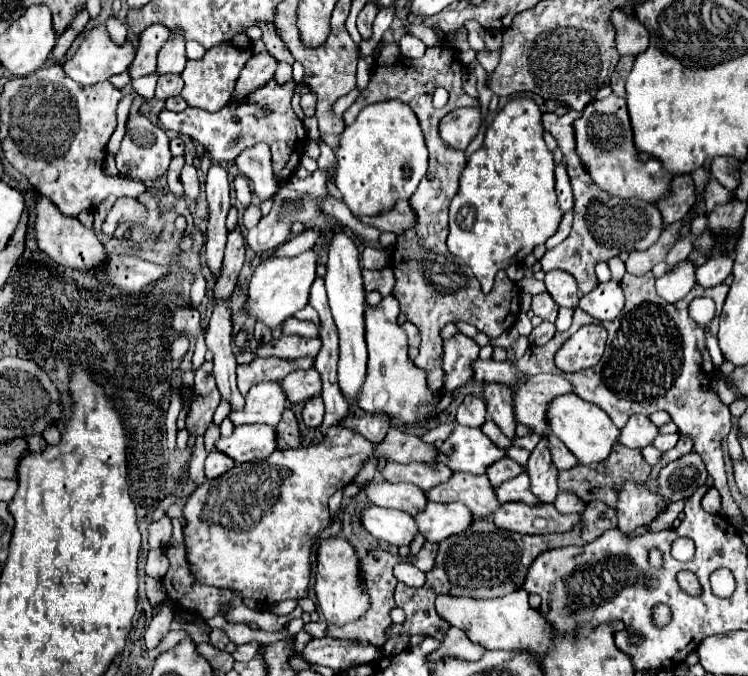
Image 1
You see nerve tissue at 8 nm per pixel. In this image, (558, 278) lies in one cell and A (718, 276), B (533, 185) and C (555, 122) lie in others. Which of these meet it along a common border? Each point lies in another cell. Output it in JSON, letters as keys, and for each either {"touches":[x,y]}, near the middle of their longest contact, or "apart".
{"A":"apart","B":"apart","C":{"touches":[570,275]}}

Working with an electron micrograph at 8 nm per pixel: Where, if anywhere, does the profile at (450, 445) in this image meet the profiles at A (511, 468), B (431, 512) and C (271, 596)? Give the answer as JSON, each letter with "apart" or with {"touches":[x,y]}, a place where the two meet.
{"A":{"touches":[493,463]},"B":"apart","C":{"touches":[435,456]}}

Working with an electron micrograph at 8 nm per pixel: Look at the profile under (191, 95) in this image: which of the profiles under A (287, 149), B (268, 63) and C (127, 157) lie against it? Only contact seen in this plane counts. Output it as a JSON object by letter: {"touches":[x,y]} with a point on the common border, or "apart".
{"A":{"touches":[207,109]},"B":{"touches":[237,79]},"C":"apart"}

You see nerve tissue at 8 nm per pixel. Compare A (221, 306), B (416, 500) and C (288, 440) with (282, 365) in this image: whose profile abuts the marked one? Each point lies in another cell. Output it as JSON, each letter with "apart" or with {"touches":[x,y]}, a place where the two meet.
{"A":{"touches":[237,383]},"B":"apart","C":"apart"}

